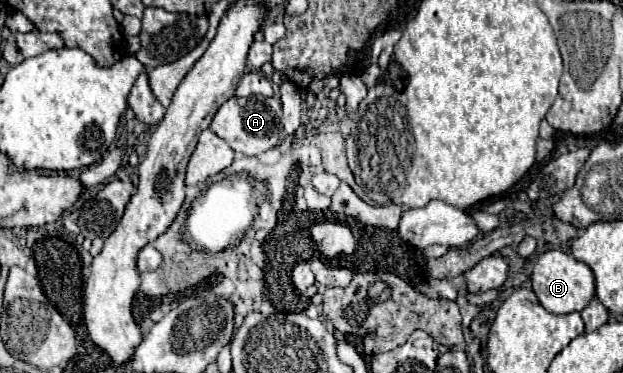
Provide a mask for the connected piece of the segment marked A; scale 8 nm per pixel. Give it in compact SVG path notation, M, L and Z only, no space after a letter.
M263 95L231 97L227 103L219 107L211 123L211 129L221 139L225 139L233 151L239 151L249 157L261 155L263 151L275 147L279 141L279 127L281 127L281 103L273 97Z

